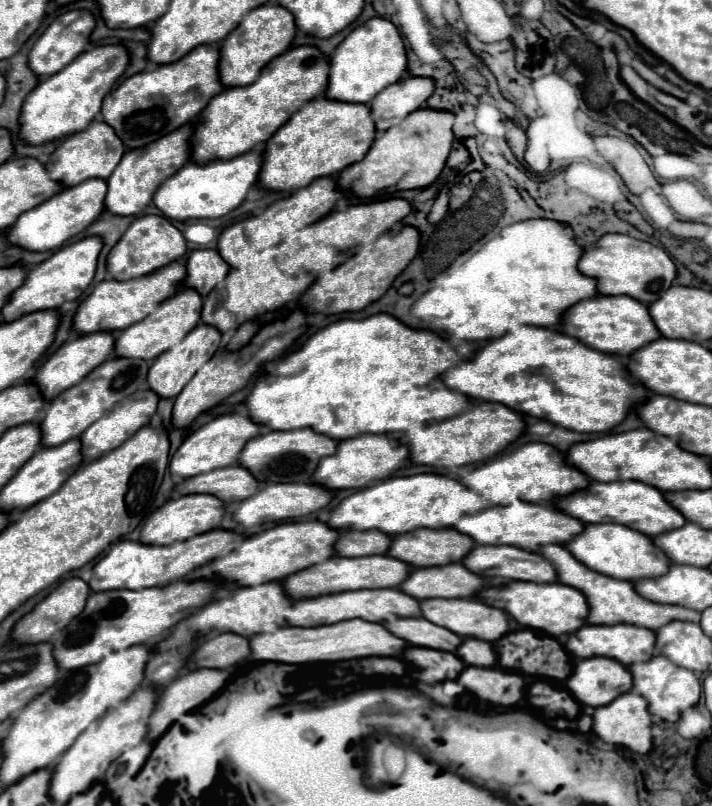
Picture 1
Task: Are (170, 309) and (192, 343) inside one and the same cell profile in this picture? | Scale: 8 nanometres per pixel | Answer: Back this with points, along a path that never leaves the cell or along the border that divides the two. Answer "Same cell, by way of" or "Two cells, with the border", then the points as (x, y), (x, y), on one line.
Two cells, with the border (151, 362), (157, 356), (163, 354), (163, 352), (178, 344), (200, 323)

